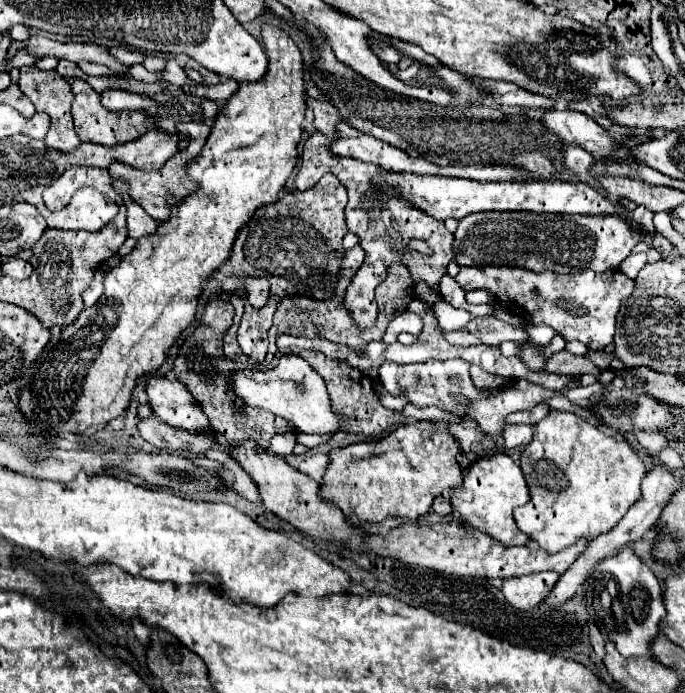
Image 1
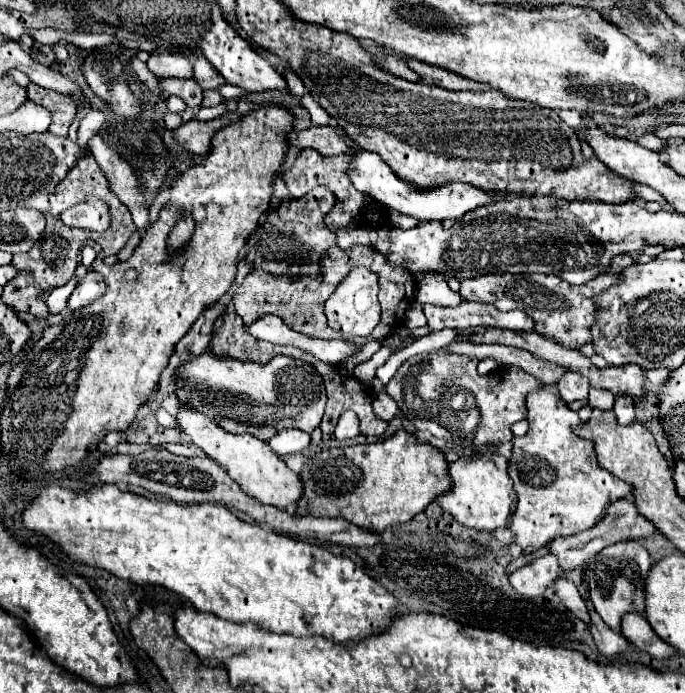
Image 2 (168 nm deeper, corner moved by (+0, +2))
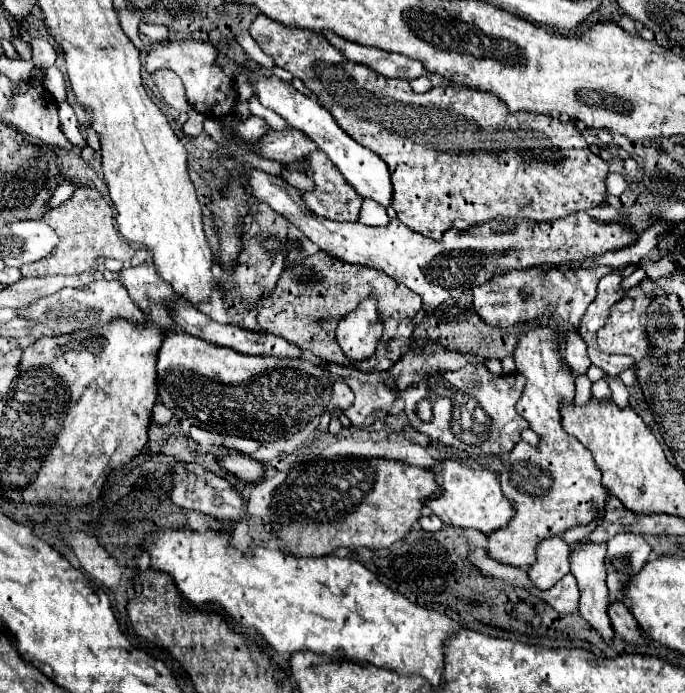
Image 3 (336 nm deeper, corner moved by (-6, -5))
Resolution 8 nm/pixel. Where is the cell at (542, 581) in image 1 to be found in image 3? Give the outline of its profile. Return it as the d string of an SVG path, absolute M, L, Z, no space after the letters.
M550 537L540 541L536 547L536 563L528 569L532 583L538 589L550 589L558 579L570 573L570 545L560 537Z

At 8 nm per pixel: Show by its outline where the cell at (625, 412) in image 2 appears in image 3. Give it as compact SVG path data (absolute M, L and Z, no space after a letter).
M604 375L604 379L612 391L612 401L616 401L616 405L620 405L620 407L626 407L628 405L628 389L624 387L624 383L618 377Z

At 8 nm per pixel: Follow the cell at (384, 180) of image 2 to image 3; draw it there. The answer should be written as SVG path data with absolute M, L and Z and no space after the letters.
M258 77L258 81L254 81L254 89L256 89L256 97L260 99L260 103L264 107L272 109L280 117L284 117L290 127L306 133L312 141L316 141L318 149L322 149L328 155L328 159L340 169L340 173L346 177L346 181L362 197L370 197L384 207L388 207L392 203L392 185L390 185L390 173L388 173L386 163L376 153L368 151L366 147L360 147L352 137L348 137L338 127L334 117L316 99L302 95L300 91L296 91L292 87L292 83L282 81L278 77L268 77L268 79Z

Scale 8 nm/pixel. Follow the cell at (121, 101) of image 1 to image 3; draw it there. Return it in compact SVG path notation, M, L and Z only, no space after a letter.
M62 181L60 183L60 187L56 187L56 191L52 193L52 197L50 197L50 203L48 203L48 209L54 209L54 207L58 207L64 199L68 199L72 193L76 191L76 185L74 183L70 183L70 181Z

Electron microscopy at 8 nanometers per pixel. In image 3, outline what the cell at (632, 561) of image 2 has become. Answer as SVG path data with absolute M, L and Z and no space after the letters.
M618 533L608 541L606 571L608 589L614 601L626 601L624 587L632 575L636 575L648 561L652 547L636 533Z

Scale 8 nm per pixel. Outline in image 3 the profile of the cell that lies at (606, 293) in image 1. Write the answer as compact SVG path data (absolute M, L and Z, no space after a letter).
M608 267L598 269L578 269L578 271L560 271L560 269L526 269L526 271L504 271L494 275L482 285L476 285L474 291L474 311L484 317L486 323L494 327L508 329L518 321L540 323L540 325L558 325L560 329L578 327L586 307L596 297L596 285L602 275L613 272Z

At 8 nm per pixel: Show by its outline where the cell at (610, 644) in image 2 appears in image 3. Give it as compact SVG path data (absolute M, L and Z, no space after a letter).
M578 541L572 545L570 553L570 573L578 579L580 589L580 613L582 617L606 639L610 641L614 637L612 625L608 621L608 587L606 587L606 569L604 569L604 557L606 557L606 543L592 543L592 541Z

